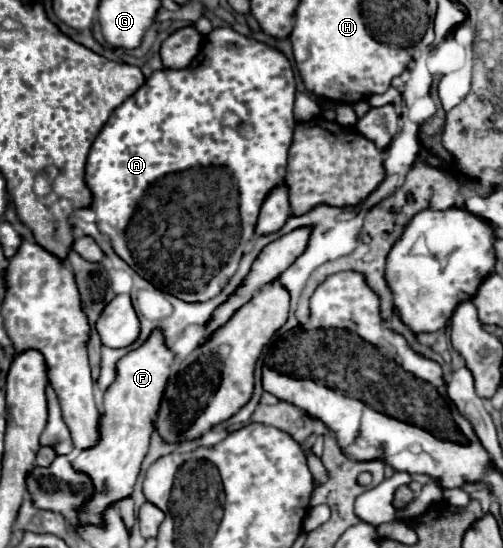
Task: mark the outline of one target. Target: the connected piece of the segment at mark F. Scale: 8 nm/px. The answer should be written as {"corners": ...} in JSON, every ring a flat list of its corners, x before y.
{"corners":[[154,328,148,340,128,352,116,364,116,380,104,392,100,406,98,442,92,448,80,450,76,458,76,470,90,474,96,496,80,510,80,522,102,522,102,510,108,504,132,494,132,486,140,472,140,464,148,452,150,436,154,432,154,420,160,410,160,402,170,378,170,366,174,364,174,352,166,346,160,328]]}

